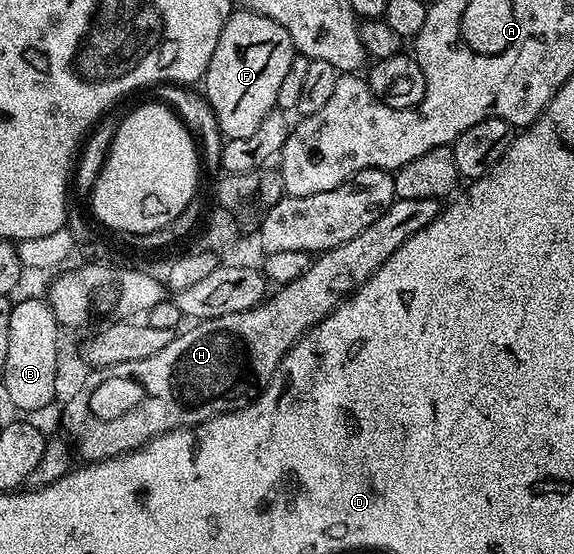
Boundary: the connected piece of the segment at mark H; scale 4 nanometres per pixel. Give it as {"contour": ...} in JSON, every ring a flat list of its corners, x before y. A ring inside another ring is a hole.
{"contour":[[396,198,395,203,388,208,381,216,377,216,377,220,373,220,373,224,369,224,369,228,365,228,365,232,357,232,357,236,353,236,353,240,345,240,345,244,337,244,337,248,332,250,324,250,312,261,311,267,305,272,305,276,301,276,297,280,293,280,293,284,285,284,278,287,266,300,254,306,251,310,245,312,233,312,229,316,221,316,220,318,208,318,206,320,196,321,191,324,187,331,176,333,172,337,169,344,165,344,165,348,161,348,161,352,157,352,154,356,149,356,145,360,129,360,125,364,117,364,116,366,100,366,90,371,91,375,84,380,79,386,79,391,72,396,67,402,67,407,63,410,63,426,68,430,70,441,73,443,73,450,76,455,79,454,84,463,100,462,106,458,112,458,118,454,129,454,138,446,145,445,146,442,156,438,159,434,164,434,170,430,182,430,184,426,196,426,202,422,207,422,210,418,215,418,219,414,228,414,231,410,240,410,248,406,250,402,261,396,263,389,269,384,269,380,273,380,273,372,277,372,277,368,281,364,281,360,289,351,294,342,299,341,311,327,315,326,321,320,325,320,331,313,339,307,339,303,347,297,348,294,355,293,359,287,367,283,373,276,373,272,377,272,377,268,381,268,381,264,385,260,389,260,389,256,393,256,393,252,397,252,397,248,401,248,401,244,405,244,405,240,409,240,409,236,413,236,417,232,421,232,421,228,425,228,425,224,429,224,439,215,441,209,440,199,433,200,405,200,404,198]]}

